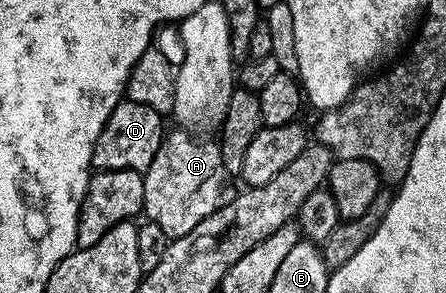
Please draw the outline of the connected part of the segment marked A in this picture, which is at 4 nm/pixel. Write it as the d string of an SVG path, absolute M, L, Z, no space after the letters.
M177 129L162 138L159 153L155 153L155 161L143 172L145 176L145 210L144 218L150 223L159 225L170 240L183 237L203 221L203 217L211 217L223 205L227 205L234 197L234 176L227 173L227 165L223 165L223 153L220 142L209 139L196 139L185 129Z

